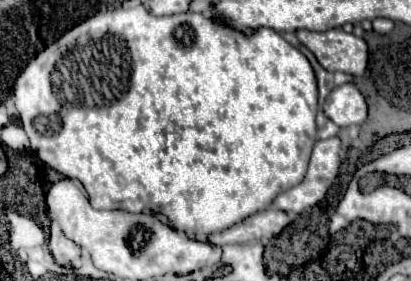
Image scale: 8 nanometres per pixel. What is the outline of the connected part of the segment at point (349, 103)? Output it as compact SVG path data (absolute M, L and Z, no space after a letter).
M346 83L336 87L330 97L326 97L324 113L340 127L362 125L368 117L368 107L364 95L358 91L354 83Z

